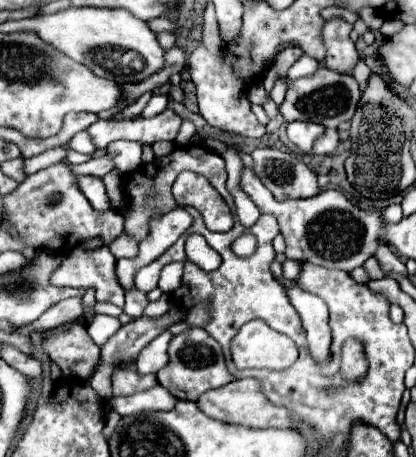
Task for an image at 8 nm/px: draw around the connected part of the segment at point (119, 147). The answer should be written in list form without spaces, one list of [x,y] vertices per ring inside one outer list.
[[[118,140],[108,144],[108,154],[114,158],[114,164],[120,172],[132,174],[140,166],[142,144],[130,142],[130,140]]]

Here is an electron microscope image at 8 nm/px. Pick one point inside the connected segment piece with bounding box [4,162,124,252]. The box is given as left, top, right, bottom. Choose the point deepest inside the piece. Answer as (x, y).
(48, 205)

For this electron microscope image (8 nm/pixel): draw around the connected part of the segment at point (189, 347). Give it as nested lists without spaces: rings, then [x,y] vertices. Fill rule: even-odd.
[[[188,328],[186,332],[174,336],[168,346],[168,356],[170,362],[162,370],[158,370],[156,376],[158,382],[180,400],[196,400],[206,390],[220,388],[234,380],[226,370],[220,344],[212,340],[202,328]]]

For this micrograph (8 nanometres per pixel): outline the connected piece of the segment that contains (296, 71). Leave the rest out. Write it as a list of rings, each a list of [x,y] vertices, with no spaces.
[[[300,56],[298,60],[296,60],[296,64],[288,70],[288,76],[290,78],[300,78],[300,76],[308,76],[308,74],[312,74],[312,72],[316,72],[318,70],[318,66],[320,66],[320,62],[318,60],[312,60],[310,56]]]

